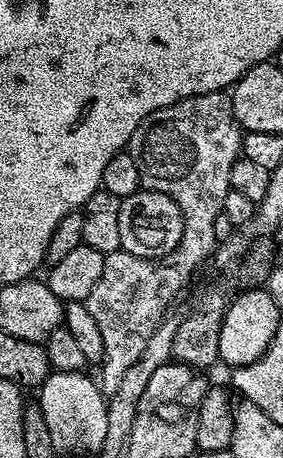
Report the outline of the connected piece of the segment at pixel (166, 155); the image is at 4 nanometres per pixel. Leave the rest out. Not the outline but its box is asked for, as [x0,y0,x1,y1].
[86,92,242,394]

